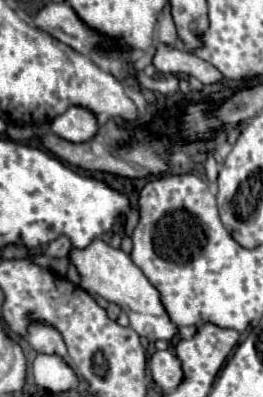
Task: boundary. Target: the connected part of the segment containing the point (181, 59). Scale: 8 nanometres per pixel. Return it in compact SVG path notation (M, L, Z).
M164 42L156 44L152 64L162 74L188 74L198 78L202 84L214 84L222 80L222 74L212 64L200 60L188 50L180 50L178 46L170 46Z

